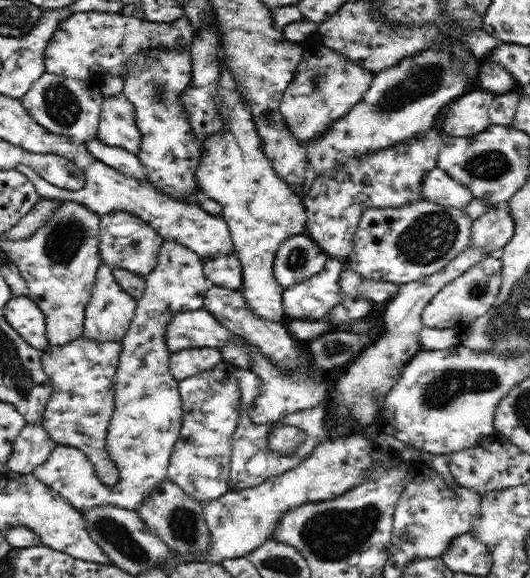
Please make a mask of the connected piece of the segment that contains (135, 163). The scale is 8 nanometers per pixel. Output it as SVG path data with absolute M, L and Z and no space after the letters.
M90 139L86 144L90 153L94 155L99 161L114 167L114 169L121 171L128 176L134 178L146 178L146 170L140 164L140 159L137 155L129 153L127 149L120 147L110 147L103 143L100 139Z

